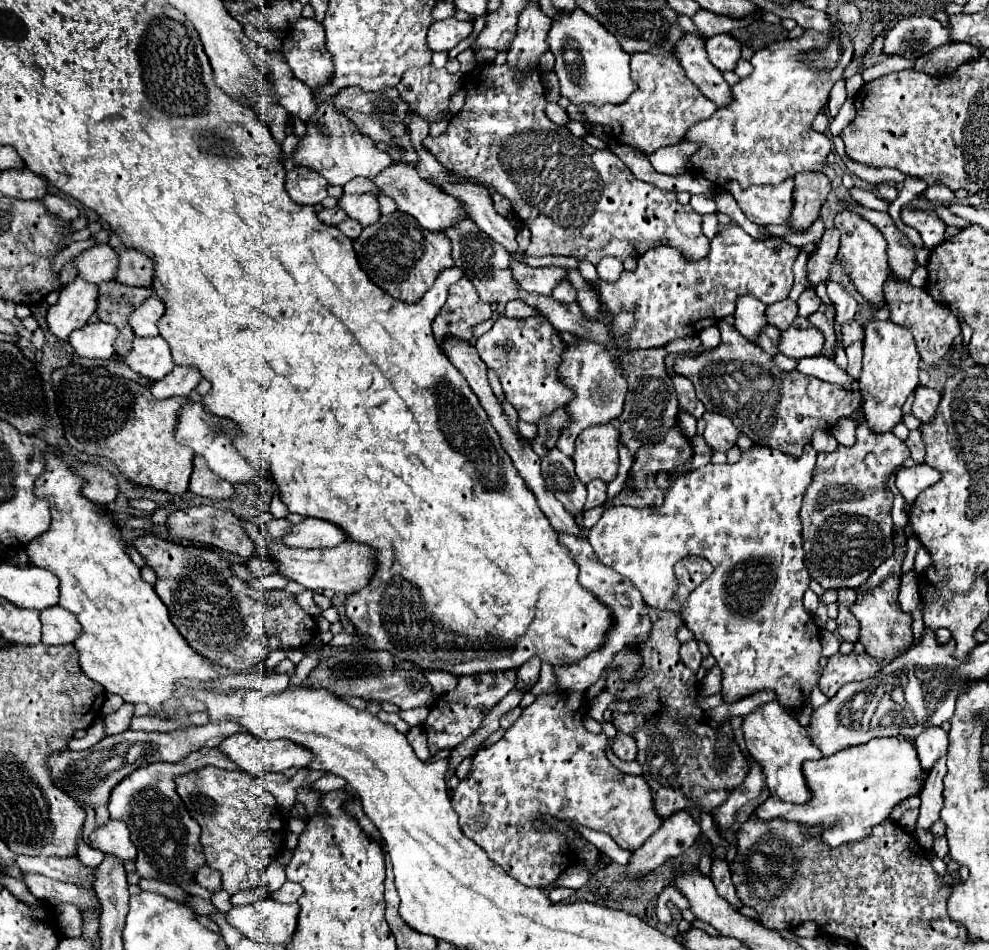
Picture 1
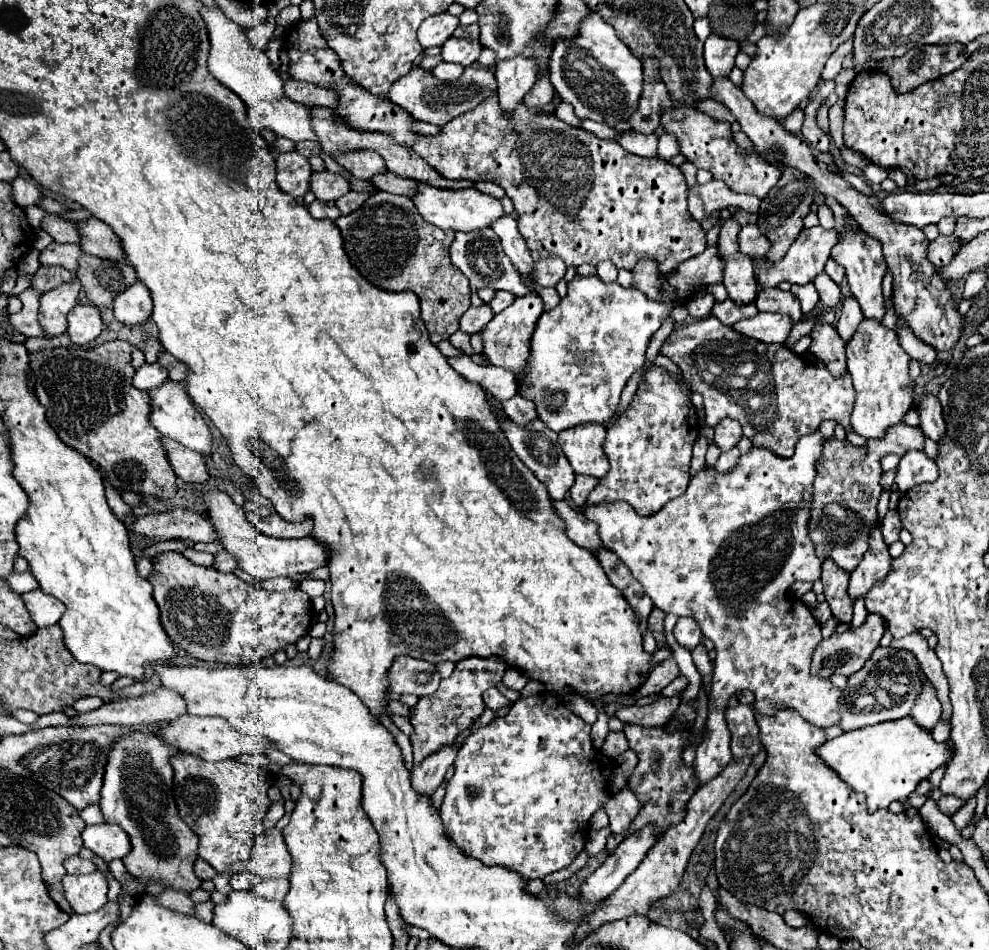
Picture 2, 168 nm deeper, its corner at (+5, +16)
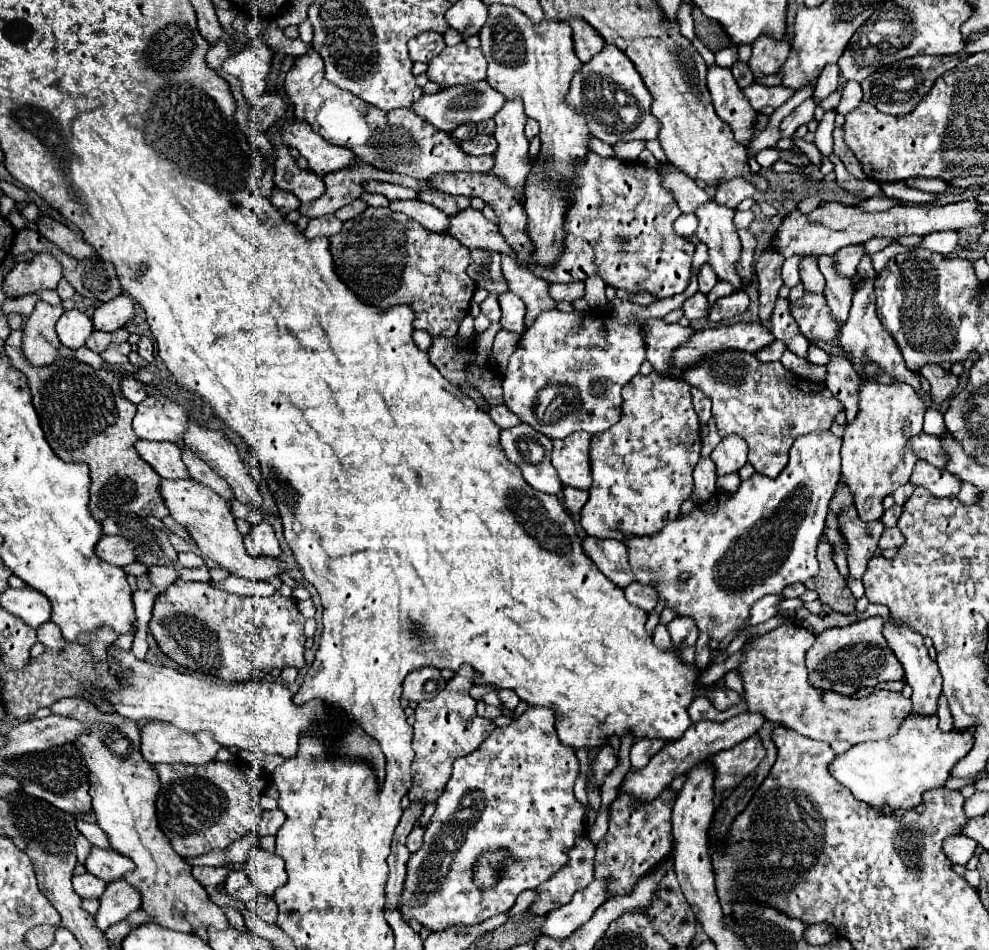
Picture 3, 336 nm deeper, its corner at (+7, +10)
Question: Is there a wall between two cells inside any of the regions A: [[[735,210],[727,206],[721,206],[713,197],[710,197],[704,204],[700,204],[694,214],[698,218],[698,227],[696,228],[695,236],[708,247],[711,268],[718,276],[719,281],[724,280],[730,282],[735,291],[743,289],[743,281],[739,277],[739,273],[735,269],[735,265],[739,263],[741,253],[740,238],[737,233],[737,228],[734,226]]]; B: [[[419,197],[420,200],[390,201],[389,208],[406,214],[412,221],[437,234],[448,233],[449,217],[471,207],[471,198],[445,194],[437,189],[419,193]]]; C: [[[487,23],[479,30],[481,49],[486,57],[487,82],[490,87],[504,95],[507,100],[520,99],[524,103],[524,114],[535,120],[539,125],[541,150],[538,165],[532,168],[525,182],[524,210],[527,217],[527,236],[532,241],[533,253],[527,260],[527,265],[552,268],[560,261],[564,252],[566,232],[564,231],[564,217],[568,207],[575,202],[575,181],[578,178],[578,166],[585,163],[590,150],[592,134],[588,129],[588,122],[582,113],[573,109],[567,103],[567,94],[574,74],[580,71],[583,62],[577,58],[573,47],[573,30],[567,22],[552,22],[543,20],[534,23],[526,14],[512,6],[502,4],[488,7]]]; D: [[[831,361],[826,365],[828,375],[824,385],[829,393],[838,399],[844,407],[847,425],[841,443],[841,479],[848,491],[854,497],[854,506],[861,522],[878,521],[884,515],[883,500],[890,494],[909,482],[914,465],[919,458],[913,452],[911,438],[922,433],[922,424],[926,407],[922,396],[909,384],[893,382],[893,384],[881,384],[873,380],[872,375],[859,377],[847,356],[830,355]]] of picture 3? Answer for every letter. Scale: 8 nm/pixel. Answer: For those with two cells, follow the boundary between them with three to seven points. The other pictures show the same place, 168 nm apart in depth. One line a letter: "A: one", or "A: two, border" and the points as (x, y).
A: one
B: two, border (419, 200), (431, 203), (448, 217)
C: one
D: two, border (861, 377), (858, 384), (858, 409), (852, 420), (847, 423)

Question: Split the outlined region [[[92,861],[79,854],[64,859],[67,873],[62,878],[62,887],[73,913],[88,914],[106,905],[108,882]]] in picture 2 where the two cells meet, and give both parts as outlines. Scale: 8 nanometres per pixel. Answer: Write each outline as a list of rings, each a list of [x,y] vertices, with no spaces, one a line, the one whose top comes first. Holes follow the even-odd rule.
[[[79,854],[68,856],[64,859],[63,866],[67,874],[91,874],[95,872],[96,866],[93,860],[88,860],[79,856]]]
[[[98,869],[91,874],[67,874],[62,878],[66,901],[73,913],[88,914],[106,905],[108,882]]]

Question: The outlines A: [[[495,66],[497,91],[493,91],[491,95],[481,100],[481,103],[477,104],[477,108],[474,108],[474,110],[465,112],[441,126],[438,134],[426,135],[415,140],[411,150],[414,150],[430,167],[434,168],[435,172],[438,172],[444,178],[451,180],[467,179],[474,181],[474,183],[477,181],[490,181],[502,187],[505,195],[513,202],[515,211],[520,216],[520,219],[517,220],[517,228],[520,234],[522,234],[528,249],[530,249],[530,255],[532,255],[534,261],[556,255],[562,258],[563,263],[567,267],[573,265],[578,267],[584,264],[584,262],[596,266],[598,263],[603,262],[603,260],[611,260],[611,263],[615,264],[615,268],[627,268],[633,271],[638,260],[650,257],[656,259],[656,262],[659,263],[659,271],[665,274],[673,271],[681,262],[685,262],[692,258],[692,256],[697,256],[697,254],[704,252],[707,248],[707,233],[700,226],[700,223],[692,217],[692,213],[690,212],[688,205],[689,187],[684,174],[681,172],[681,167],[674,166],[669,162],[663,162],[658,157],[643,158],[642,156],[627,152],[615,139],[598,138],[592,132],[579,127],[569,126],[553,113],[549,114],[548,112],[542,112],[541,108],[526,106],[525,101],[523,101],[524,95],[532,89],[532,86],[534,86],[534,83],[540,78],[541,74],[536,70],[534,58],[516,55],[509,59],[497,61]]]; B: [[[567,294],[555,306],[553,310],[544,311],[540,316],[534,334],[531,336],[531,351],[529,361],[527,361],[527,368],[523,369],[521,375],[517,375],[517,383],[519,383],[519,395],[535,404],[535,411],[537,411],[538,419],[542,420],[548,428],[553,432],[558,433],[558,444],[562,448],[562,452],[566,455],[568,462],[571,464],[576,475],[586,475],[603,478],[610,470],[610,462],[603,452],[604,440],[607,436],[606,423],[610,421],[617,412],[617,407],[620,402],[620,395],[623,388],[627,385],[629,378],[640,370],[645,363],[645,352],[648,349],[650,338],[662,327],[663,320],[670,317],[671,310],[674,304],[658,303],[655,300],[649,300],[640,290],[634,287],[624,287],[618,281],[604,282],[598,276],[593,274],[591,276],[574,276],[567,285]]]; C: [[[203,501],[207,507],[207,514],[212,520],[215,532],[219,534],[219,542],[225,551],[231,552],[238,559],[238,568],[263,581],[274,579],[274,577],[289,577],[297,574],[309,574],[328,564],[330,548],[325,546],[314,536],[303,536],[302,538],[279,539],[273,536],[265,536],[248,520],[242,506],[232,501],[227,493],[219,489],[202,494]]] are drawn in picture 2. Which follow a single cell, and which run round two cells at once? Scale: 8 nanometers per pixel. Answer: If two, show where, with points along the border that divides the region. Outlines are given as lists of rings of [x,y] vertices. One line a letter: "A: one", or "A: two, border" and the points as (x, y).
A: two, border (497, 91), (498, 103), (503, 110), (512, 110), (523, 101)
B: two, border (605, 425), (597, 422), (585, 422), (573, 425), (558, 433)
C: one

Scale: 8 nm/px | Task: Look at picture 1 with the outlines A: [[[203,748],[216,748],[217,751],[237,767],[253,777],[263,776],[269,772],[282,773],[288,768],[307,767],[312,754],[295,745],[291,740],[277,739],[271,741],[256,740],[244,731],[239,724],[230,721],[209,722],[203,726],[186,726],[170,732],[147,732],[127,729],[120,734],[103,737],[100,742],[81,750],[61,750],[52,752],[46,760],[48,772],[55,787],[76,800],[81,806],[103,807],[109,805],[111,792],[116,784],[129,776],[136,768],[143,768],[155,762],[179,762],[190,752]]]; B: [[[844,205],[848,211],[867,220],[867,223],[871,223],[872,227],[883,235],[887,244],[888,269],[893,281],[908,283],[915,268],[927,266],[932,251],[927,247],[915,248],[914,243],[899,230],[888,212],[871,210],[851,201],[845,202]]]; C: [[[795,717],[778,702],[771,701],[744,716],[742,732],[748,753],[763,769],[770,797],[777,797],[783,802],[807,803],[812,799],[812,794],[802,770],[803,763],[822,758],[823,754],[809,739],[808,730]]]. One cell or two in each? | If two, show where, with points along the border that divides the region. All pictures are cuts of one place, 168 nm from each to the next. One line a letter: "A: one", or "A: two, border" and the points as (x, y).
A: two, border (243, 732), (225, 737), (216, 747)
B: one
C: one

